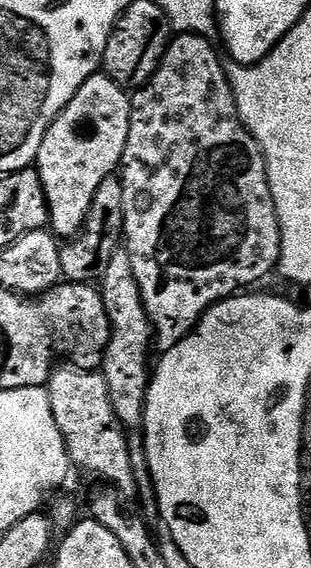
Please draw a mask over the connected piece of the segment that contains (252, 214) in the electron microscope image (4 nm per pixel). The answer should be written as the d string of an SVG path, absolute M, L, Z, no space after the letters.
M177 33L170 38L169 47L165 51L165 55L161 59L160 65L157 67L157 72L154 73L149 82L144 87L136 88L131 95L131 117L129 118L129 132L127 133L127 145L123 149L123 157L121 158L121 165L119 168L119 178L123 185L123 217L125 218L125 229L123 232L123 247L129 252L131 257L131 269L135 273L135 281L139 283L139 293L143 305L147 309L147 317L151 321L153 330L155 332L155 339L158 344L162 343L162 348L168 349L179 345L179 341L183 341L189 336L189 332L196 327L197 322L201 320L201 316L205 314L209 308L214 307L216 303L220 303L222 299L228 299L238 293L244 292L252 283L257 283L260 279L265 279L269 274L274 274L277 271L277 262L281 256L281 226L279 225L279 217L275 209L275 201L271 197L271 189L269 188L269 178L265 172L265 158L261 152L260 145L255 141L255 137L245 128L244 123L237 118L237 106L235 105L235 97L233 90L229 84L229 77L227 74L226 64L221 64L222 56L209 48L210 40L204 35L186 35L184 33Z

